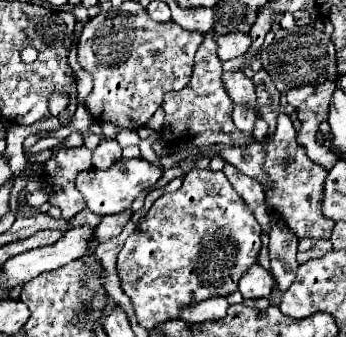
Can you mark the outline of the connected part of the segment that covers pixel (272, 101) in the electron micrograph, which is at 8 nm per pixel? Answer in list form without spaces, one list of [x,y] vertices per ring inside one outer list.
[[[259,70],[253,76],[253,84],[257,90],[257,102],[259,102],[259,110],[261,110],[261,118],[269,124],[269,132],[267,138],[273,136],[273,130],[277,128],[277,116],[279,116],[279,96],[281,92],[275,88],[271,76],[265,70]]]

